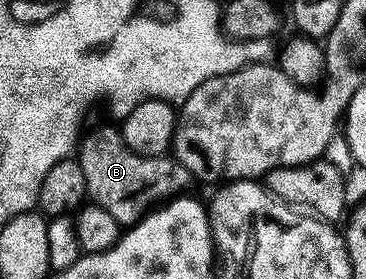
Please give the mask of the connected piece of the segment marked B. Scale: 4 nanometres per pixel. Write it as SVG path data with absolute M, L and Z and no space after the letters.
M100 124L97 128L86 132L83 133L78 144L78 159L82 166L82 174L86 178L87 199L93 204L100 204L102 210L106 210L106 214L112 215L120 225L131 226L135 224L157 202L175 197L187 189L184 187L187 186L188 180L190 181L190 174L186 170L186 166L182 166L179 160L171 155L140 156L126 146L123 131L117 125L115 128L112 124Z

